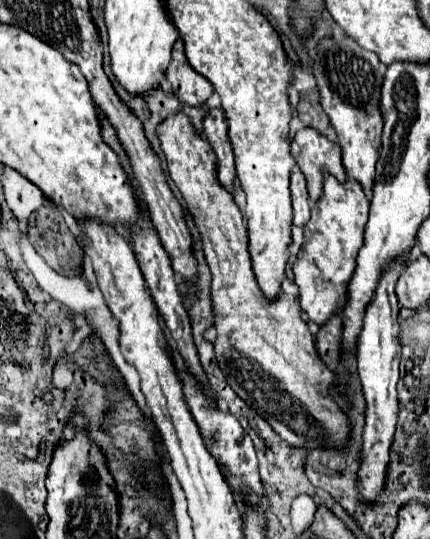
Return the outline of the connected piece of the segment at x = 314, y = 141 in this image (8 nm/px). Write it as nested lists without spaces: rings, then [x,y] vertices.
[[[310,127],[300,129],[294,135],[294,143],[300,147],[296,163],[306,177],[308,195],[312,201],[318,201],[322,195],[324,171],[328,171],[340,181],[346,179],[338,143],[328,141],[324,135],[320,135],[316,129],[310,129]]]

